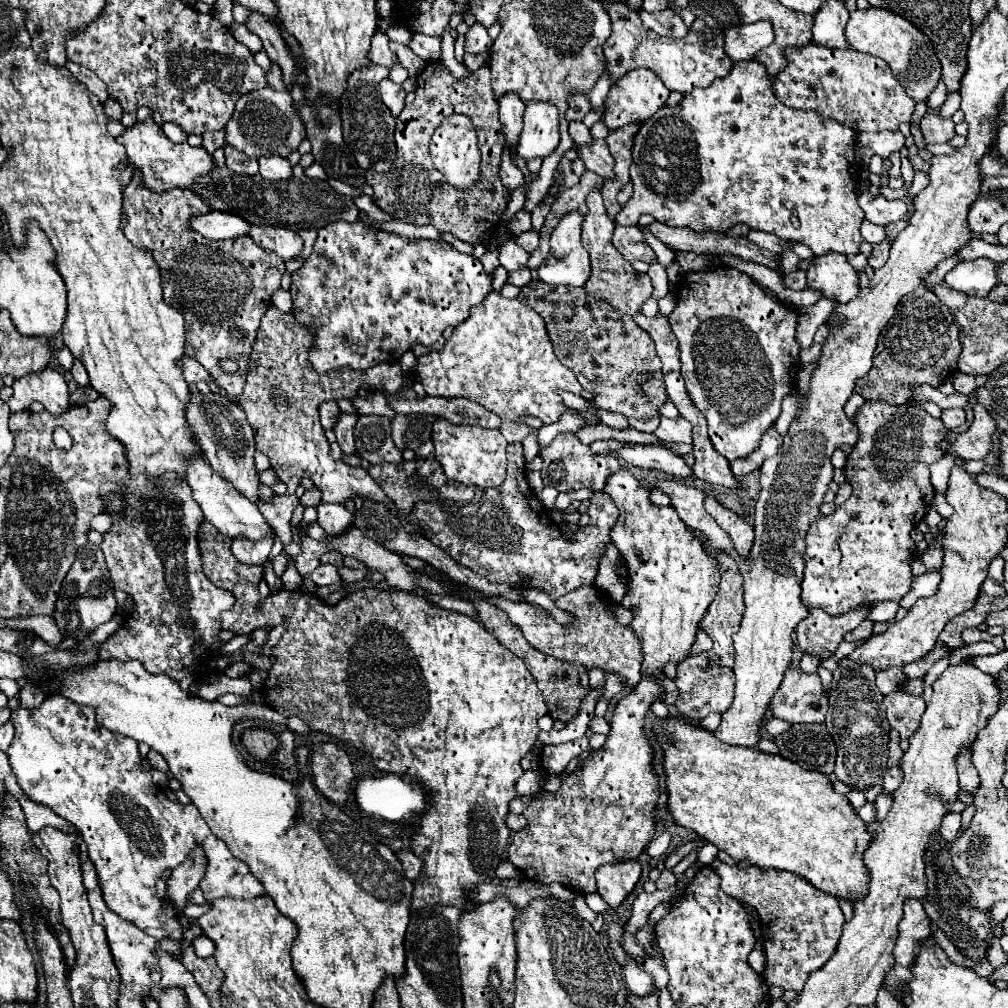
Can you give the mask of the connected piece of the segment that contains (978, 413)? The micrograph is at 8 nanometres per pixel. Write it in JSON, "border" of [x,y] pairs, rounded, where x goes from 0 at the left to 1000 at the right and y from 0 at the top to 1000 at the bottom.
{"border":[[[968,400],[965,410],[966,419],[955,431],[949,433],[947,440],[943,442],[943,450],[957,456],[975,456],[983,446],[987,421],[983,421],[983,412],[975,402]]]}

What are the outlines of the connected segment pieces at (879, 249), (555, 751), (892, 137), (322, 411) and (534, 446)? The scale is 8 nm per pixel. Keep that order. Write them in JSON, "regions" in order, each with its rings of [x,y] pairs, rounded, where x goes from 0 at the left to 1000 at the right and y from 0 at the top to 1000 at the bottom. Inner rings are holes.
{"regions":[[[[872,242],[865,243],[866,248],[861,256],[861,263],[866,267],[872,267],[881,258],[884,244],[872,244]]],[[[578,730],[574,734],[566,734],[566,736],[561,736],[561,738],[545,738],[545,740],[539,740],[537,744],[537,760],[543,768],[559,768],[563,758],[572,752],[578,744],[584,744],[584,732]]],[[[890,129],[890,131],[852,131],[850,133],[852,143],[868,149],[868,153],[872,153],[874,157],[882,157],[886,151],[892,151],[898,145],[898,135]]],[[[324,397],[316,401],[316,417],[322,427],[328,427],[332,421],[332,413],[336,411],[336,403],[332,397]]],[[[525,431],[521,437],[519,437],[519,444],[521,444],[521,456],[527,458],[533,450],[535,450],[535,440],[533,440],[533,435],[529,431]]]]}

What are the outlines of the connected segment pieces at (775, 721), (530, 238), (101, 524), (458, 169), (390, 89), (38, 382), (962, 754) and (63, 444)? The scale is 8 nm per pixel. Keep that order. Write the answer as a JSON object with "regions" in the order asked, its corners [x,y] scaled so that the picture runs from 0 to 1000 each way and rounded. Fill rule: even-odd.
{"regions":[[[[763,712],[763,714],[759,716],[759,724],[761,724],[765,730],[771,730],[771,728],[779,726],[783,720],[785,720],[783,716],[777,716],[777,714],[773,714],[773,712]]],[[[525,228],[525,230],[517,232],[517,234],[513,234],[513,238],[511,238],[511,240],[527,252],[527,250],[535,244],[535,232],[533,232],[531,228]]],[[[105,509],[97,510],[96,512],[93,512],[89,518],[90,525],[103,530],[104,528],[107,528],[110,524],[110,512],[108,512]]],[[[449,113],[439,119],[439,123],[432,129],[432,133],[428,137],[428,155],[430,155],[434,169],[445,179],[445,183],[453,185],[455,188],[465,187],[475,177],[477,153],[475,153],[475,145],[473,145],[471,127],[463,115]]],[[[382,77],[378,83],[376,83],[376,93],[378,93],[378,99],[380,103],[388,109],[388,113],[394,117],[398,113],[398,109],[402,107],[402,91],[398,87],[398,83],[392,83],[388,81],[386,77]]],[[[45,365],[43,369],[35,369],[31,373],[23,373],[13,379],[13,393],[9,397],[11,411],[27,407],[31,397],[37,397],[51,411],[64,409],[68,401],[68,387],[64,375],[59,367]]],[[[953,742],[949,748],[949,764],[951,764],[951,778],[959,786],[967,786],[971,782],[971,768],[963,756],[963,742]]],[[[56,425],[53,430],[54,440],[58,444],[68,446],[71,442],[71,436],[64,426]]]]}

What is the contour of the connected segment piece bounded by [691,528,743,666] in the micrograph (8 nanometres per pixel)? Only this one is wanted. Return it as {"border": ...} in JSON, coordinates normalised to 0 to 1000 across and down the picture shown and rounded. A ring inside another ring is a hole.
{"border":[[[686,524],[686,530],[697,540],[697,546],[711,556],[713,560],[713,569],[715,569],[715,575],[713,575],[713,587],[709,589],[707,597],[703,599],[699,611],[697,611],[697,617],[693,617],[693,621],[705,631],[707,635],[707,647],[715,653],[715,659],[717,661],[727,661],[727,649],[729,649],[729,643],[727,643],[727,635],[725,631],[733,625],[733,617],[737,613],[737,575],[735,575],[735,567],[731,563],[731,558],[717,550],[715,546],[707,544],[703,538],[701,538],[701,532],[695,528],[695,526],[688,526]]]}

